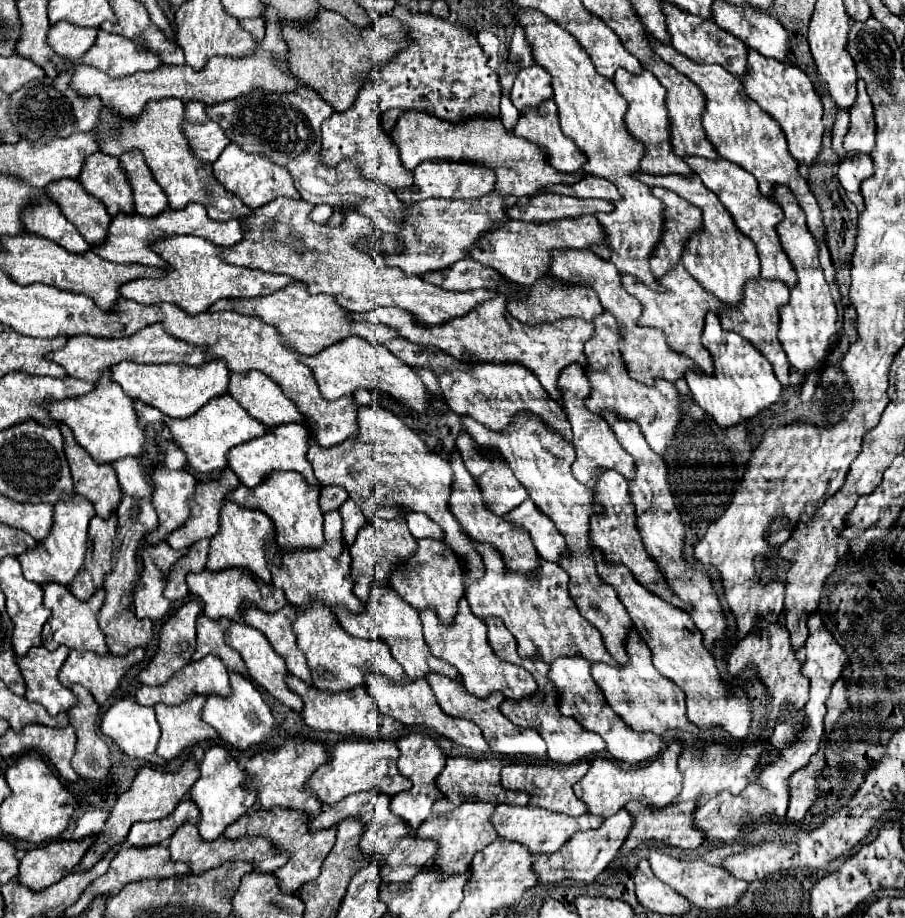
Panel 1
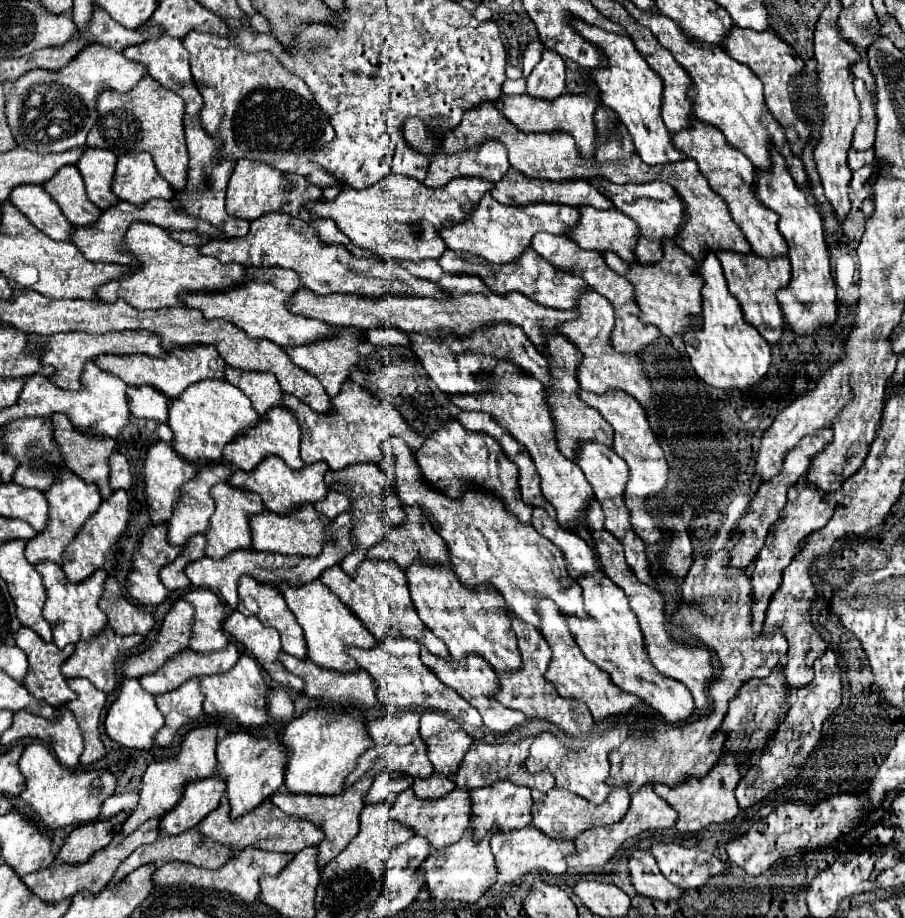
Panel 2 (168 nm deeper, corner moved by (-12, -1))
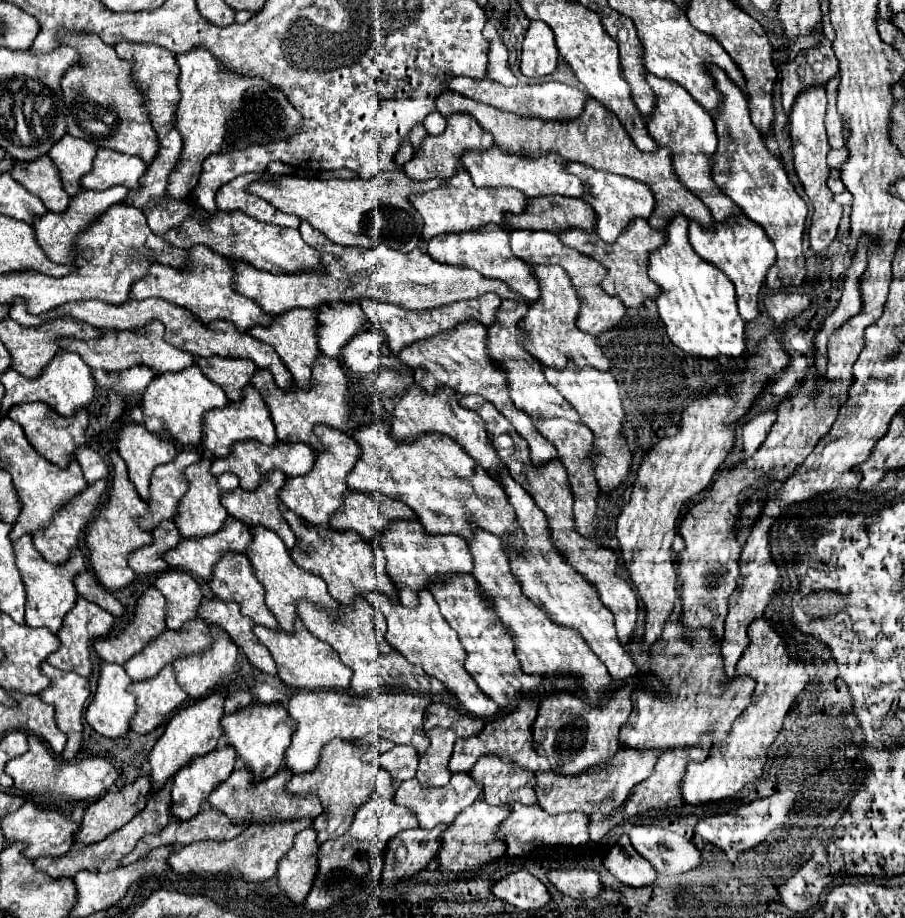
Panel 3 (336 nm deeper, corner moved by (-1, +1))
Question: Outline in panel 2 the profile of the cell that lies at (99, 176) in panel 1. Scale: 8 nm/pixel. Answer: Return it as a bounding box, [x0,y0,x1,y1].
[77,145,119,209]

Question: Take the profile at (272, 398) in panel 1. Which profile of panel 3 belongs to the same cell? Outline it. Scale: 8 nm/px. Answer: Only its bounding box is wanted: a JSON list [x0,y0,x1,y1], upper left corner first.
[196,357,258,401]

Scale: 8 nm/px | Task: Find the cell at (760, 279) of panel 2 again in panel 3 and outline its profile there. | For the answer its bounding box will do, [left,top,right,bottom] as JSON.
[690,217,776,321]

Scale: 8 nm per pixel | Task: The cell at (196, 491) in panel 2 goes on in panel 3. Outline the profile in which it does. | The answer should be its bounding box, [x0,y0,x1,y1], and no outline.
[142,451,202,531]

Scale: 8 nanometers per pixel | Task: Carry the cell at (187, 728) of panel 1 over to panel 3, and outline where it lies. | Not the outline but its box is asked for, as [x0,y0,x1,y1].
[130,665,188,735]

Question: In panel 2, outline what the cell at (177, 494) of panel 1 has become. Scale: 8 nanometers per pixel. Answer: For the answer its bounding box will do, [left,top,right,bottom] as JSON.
[143,441,195,523]

